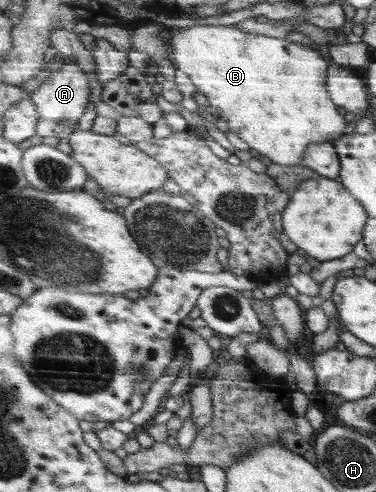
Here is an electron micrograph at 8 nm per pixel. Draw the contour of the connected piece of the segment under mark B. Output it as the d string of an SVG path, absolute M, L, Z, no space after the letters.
M195 25L189 28L182 28L172 31L171 58L177 69L185 72L192 80L193 84L208 99L212 107L220 112L220 117L228 123L230 131L235 132L242 140L249 144L251 148L257 150L262 156L266 156L274 163L282 165L300 165L305 161L305 154L308 147L316 143L330 142L331 139L337 140L338 135L346 135L351 132L353 123L347 123L346 117L340 115L338 105L328 93L328 69L330 69L331 60L326 52L318 47L310 45L300 45L287 38L278 38L269 35L260 35L254 32L246 32L238 26L226 25Z

